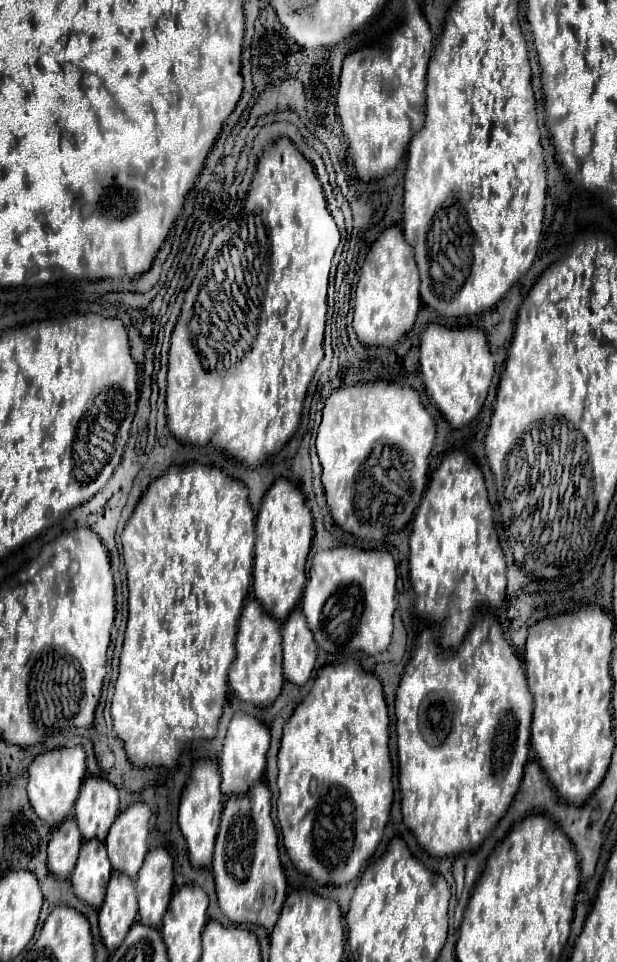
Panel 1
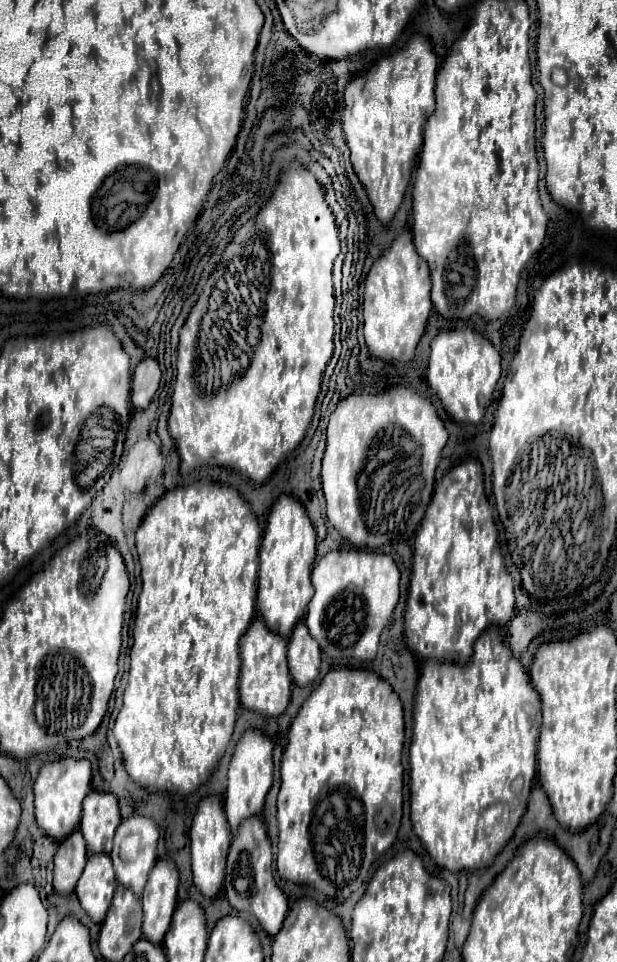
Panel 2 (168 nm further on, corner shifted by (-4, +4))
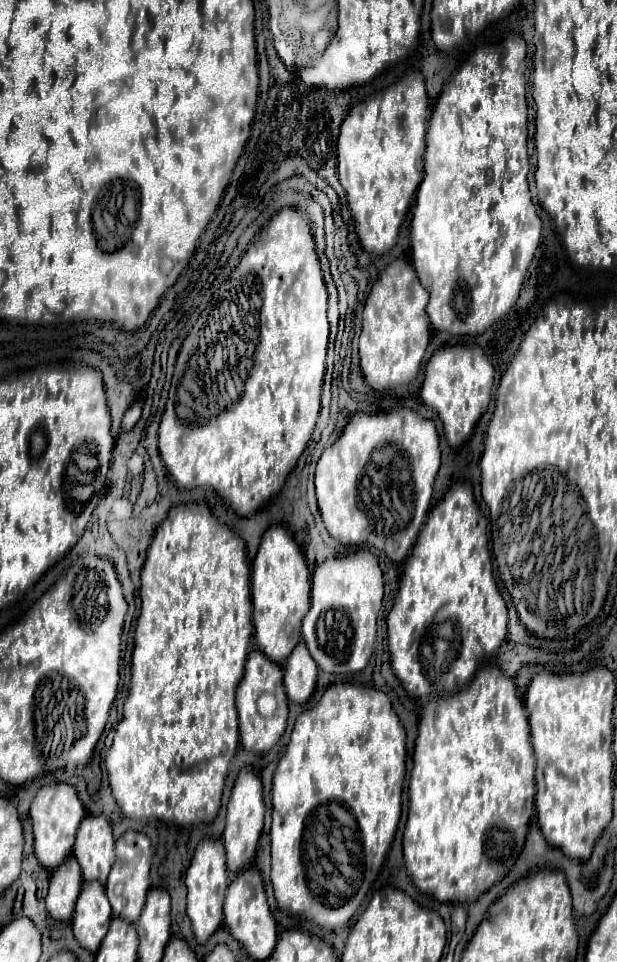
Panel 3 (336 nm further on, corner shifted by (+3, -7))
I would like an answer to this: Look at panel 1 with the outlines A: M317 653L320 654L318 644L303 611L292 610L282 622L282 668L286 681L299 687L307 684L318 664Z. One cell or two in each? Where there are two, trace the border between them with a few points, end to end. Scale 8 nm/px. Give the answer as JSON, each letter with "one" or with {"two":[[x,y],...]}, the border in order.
{"A":"one"}

